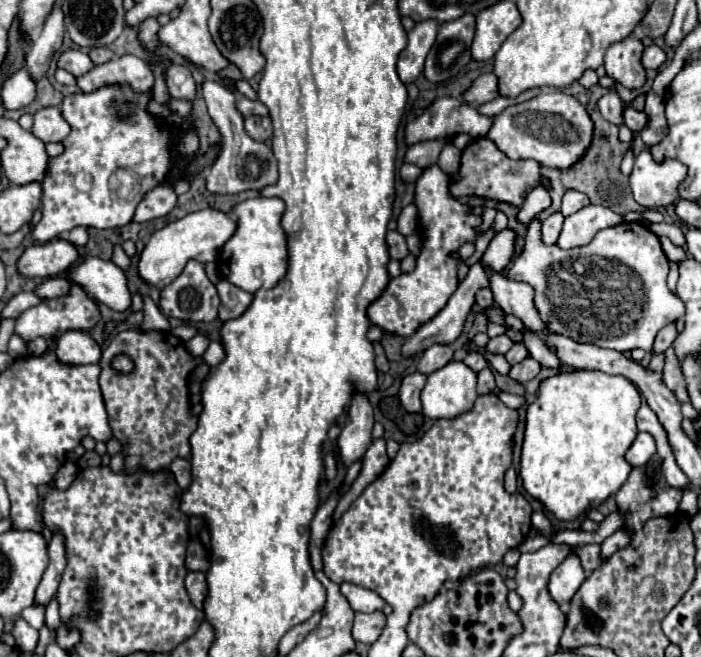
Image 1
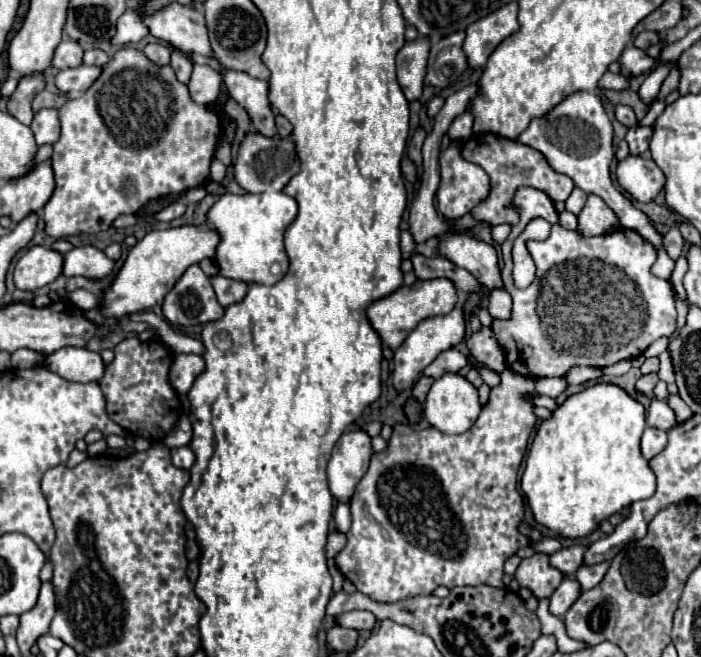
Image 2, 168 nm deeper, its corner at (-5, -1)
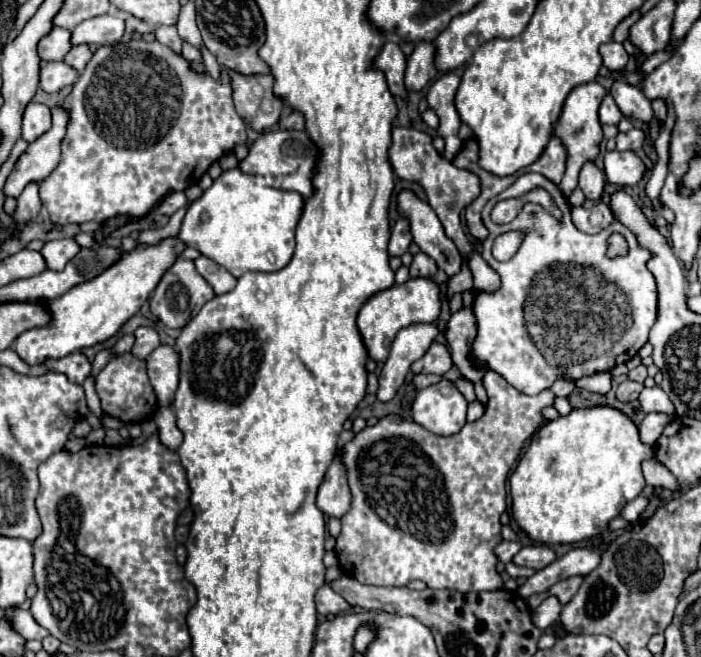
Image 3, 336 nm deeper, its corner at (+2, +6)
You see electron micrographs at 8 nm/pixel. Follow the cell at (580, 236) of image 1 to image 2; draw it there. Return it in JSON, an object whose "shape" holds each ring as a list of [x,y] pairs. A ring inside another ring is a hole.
{"shape":[[[589,195],[583,211],[579,213],[579,233],[581,235],[601,235],[609,227],[619,227],[617,215],[609,209],[609,205],[599,195]]]}

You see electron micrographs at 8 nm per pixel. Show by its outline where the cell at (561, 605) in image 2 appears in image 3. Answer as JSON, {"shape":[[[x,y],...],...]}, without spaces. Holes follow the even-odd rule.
{"shape":[[[548,596],[536,610],[532,610],[532,620],[534,624],[538,624],[540,630],[546,630],[558,620],[560,610],[562,610],[560,600],[556,596]]]}

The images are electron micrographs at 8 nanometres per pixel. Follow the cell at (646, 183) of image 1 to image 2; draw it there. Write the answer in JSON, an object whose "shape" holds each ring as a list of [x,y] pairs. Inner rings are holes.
{"shape":[[[629,155],[617,163],[617,181],[633,199],[649,203],[663,189],[665,175],[653,159]]]}

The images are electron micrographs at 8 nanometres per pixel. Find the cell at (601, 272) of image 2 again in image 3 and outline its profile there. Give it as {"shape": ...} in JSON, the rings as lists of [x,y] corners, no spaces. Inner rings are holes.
{"shape":[[[534,172],[522,174],[510,188],[488,200],[482,210],[482,222],[488,228],[488,238],[482,242],[482,258],[490,264],[490,268],[500,274],[502,286],[494,294],[476,294],[474,314],[478,320],[478,336],[470,352],[474,364],[484,364],[486,368],[498,372],[508,384],[512,384],[524,394],[538,394],[550,388],[554,384],[552,380],[556,378],[578,380],[600,370],[610,370],[620,362],[628,362],[648,342],[648,332],[658,318],[658,290],[652,272],[646,268],[650,252],[638,246],[636,236],[626,226],[614,222],[594,236],[580,232],[570,220],[568,202],[558,190],[558,186],[550,184],[550,180]],[[534,188],[544,188],[552,196],[554,204],[562,212],[560,220],[556,220],[546,208],[534,202],[526,202],[520,214],[510,224],[494,224],[490,220],[494,204],[498,204],[500,200],[524,196]],[[510,230],[524,232],[526,236],[514,258],[510,258],[508,262],[498,262],[492,256],[492,244],[496,236]],[[612,234],[622,234],[628,240],[628,254],[620,258],[608,258],[608,238]]]}

